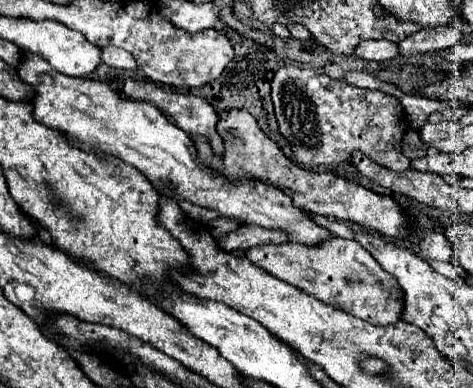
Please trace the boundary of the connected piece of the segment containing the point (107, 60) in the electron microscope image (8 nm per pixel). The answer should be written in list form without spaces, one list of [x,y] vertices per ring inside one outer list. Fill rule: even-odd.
[[[108,46],[102,50],[102,62],[114,68],[124,68],[124,70],[136,70],[136,60],[130,56],[126,50]]]

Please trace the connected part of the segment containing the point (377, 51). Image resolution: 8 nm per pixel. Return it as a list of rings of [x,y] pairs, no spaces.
[[[366,40],[356,48],[356,54],[364,60],[376,60],[376,62],[384,62],[390,58],[396,58],[398,52],[398,44],[394,42],[386,42],[386,40]]]

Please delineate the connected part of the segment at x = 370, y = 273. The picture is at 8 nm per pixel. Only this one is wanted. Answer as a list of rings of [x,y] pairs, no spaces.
[[[330,238],[316,246],[294,244],[294,242],[266,244],[250,248],[246,256],[268,274],[364,322],[370,322],[374,326],[388,326],[400,320],[404,296],[402,290],[398,288],[398,282],[394,280],[394,276],[384,272],[380,264],[376,264],[372,254],[366,252],[356,240]]]

